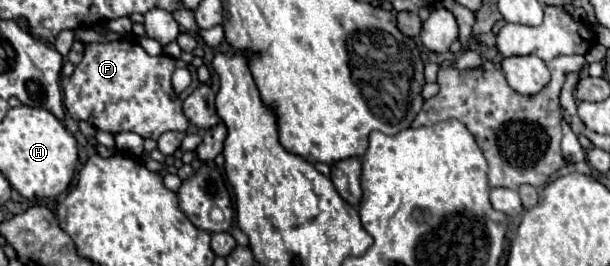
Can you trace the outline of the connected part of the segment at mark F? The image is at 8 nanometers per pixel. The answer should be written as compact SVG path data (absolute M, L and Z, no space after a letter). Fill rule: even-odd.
M136 41L88 43L74 73L62 77L64 105L74 119L82 119L98 131L112 135L132 131L144 139L158 139L166 131L186 133L190 123L182 113L182 103L200 85L200 81L192 65L180 61L180 67L186 67L192 73L192 85L174 97L172 73L176 69L176 59L168 55L152 57Z

